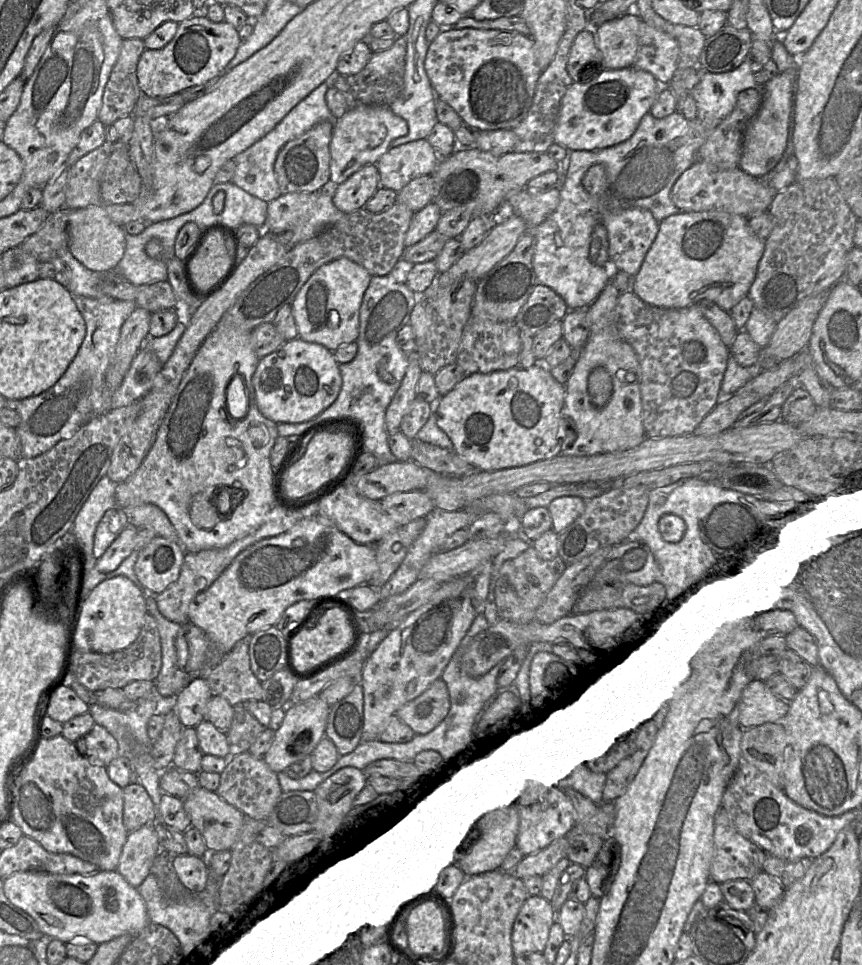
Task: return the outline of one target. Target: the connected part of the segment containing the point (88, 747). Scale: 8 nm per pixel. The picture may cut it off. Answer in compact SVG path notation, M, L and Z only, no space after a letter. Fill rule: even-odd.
M97 724L75 742L75 747L80 755L104 767L120 756L117 740L104 727Z

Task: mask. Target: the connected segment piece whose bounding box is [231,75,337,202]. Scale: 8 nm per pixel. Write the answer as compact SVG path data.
M333 75L328 77L306 98L299 102L268 134L255 142L252 146L237 154L232 160L236 168L232 183L245 190L249 194L266 202L274 200L282 195L274 171L274 163L282 147L299 137L322 121L328 121L335 125L337 118L327 107L325 96L327 90L333 86Z

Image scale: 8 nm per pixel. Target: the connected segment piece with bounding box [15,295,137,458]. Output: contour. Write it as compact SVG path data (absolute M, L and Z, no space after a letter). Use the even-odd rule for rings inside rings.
M72 295L86 324L85 338L62 377L48 390L19 401L20 423L15 428L21 442L21 458L34 458L50 450L60 440L71 438L93 417L93 396L102 391L105 373L120 338L121 327L135 311L133 301L104 296Z

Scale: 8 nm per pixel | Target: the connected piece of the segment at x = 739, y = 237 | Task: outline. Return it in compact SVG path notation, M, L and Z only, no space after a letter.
M717 210L679 213L665 218L664 220L660 221L656 238L648 250L639 272L633 277L633 292L641 300L655 307L666 309L683 309L691 305L696 305L702 300L709 300L718 305L721 309L730 313L733 307L748 295L755 280L758 264L763 256L765 248L765 241L759 239L752 232L748 223L749 218Z

